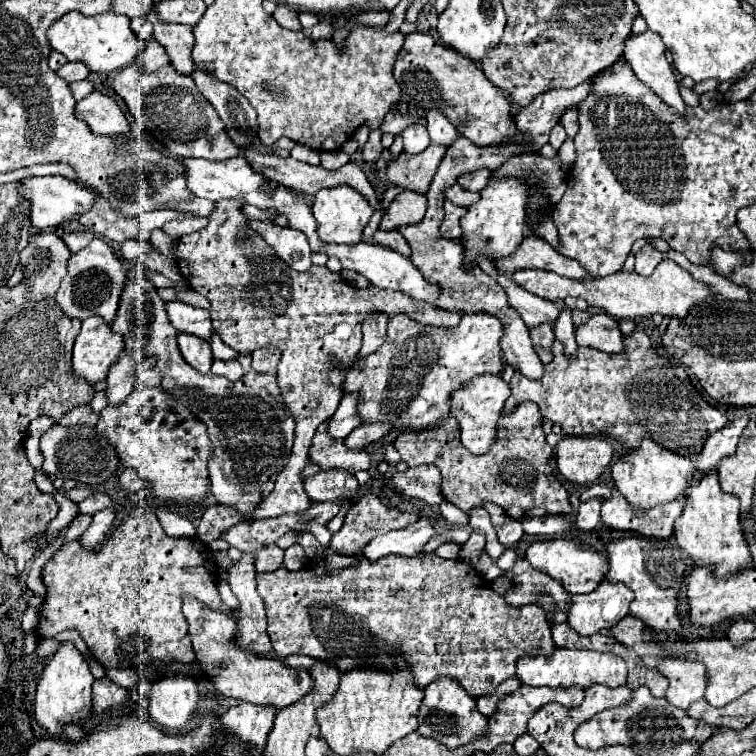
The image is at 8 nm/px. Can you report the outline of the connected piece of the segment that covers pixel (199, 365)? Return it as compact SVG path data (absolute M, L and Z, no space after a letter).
M177 334L177 342L179 342L179 350L183 354L183 358L199 372L209 372L211 370L211 362L213 362L213 354L211 354L211 346L207 340L197 338L193 334Z

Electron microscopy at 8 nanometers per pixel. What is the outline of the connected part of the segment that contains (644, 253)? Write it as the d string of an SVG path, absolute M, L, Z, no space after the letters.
M645 244L635 254L635 272L641 276L649 276L661 260L663 260L663 252L659 252L653 244Z

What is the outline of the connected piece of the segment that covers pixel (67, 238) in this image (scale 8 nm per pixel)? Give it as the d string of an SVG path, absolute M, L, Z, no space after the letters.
M89 230L85 232L69 232L69 234L63 234L63 242L69 246L71 252L79 252L81 248L85 248L89 242L91 242L93 234Z

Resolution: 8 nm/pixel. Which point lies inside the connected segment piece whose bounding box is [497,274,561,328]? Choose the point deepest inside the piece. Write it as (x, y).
(534, 311)

